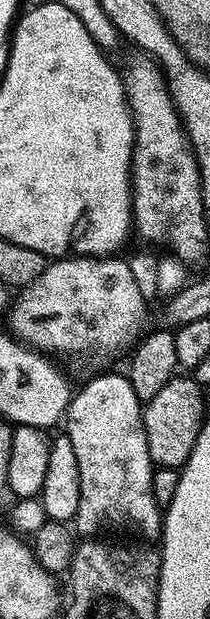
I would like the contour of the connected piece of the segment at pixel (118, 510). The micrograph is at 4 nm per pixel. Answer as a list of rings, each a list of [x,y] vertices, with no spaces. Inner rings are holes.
[[[101,372],[81,391],[74,393],[69,400],[63,419],[63,433],[71,440],[75,456],[79,459],[79,508],[75,519],[75,530],[81,536],[97,536],[104,526],[122,526],[134,530],[145,538],[156,539],[163,530],[163,510],[155,504],[151,492],[151,476],[155,469],[145,435],[143,404],[135,396],[128,377],[124,373]]]

